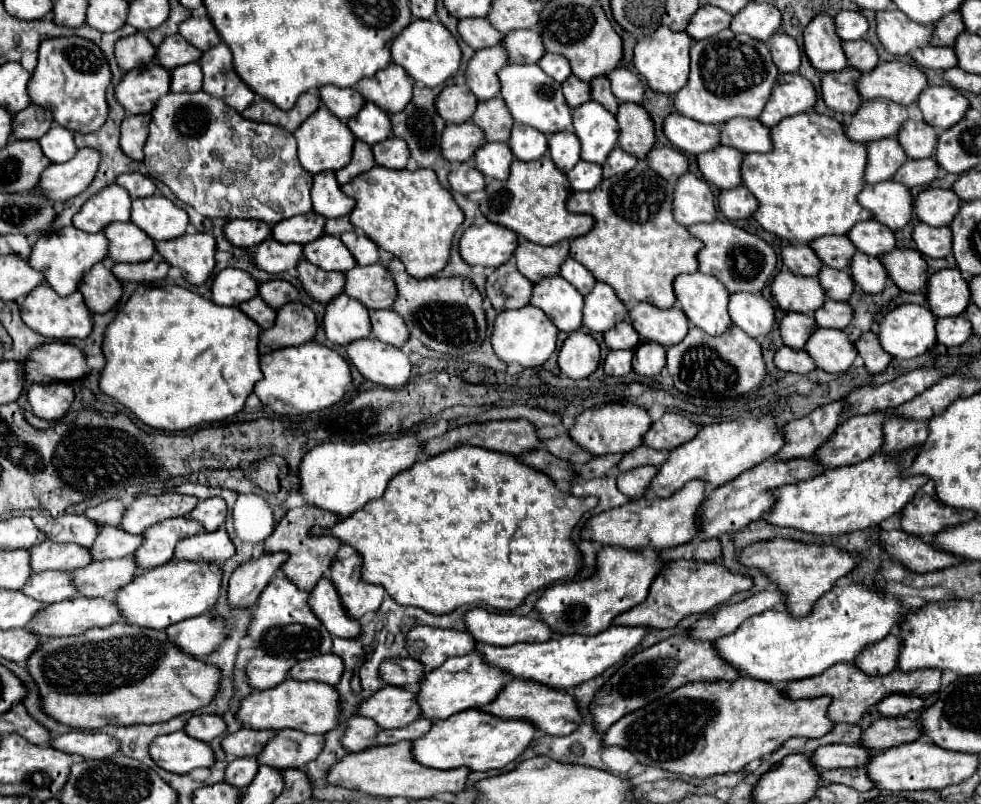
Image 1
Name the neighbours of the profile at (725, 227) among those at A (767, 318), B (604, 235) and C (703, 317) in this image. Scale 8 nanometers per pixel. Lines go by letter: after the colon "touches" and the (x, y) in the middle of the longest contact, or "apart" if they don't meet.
A: touches (745, 291)
B: touches (700, 249)
C: touches (716, 278)

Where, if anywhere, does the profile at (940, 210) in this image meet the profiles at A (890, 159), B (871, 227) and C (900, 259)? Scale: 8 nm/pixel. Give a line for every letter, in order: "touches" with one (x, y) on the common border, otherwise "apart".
A: apart
B: apart
C: apart

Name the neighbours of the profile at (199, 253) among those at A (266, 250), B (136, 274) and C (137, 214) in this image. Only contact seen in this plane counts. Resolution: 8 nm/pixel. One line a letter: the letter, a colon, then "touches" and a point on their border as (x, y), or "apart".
A: apart
B: touches (163, 258)
C: touches (170, 238)

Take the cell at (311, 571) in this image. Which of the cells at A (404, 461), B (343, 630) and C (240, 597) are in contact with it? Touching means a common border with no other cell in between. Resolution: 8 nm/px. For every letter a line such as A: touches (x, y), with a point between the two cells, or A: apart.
A: touches (323, 510)
B: touches (316, 584)
C: touches (277, 552)

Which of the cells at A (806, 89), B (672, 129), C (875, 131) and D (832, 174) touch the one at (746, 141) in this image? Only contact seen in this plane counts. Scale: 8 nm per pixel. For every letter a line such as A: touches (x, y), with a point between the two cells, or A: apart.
A: touches (763, 123)
B: touches (720, 134)
C: apart
D: touches (766, 151)

